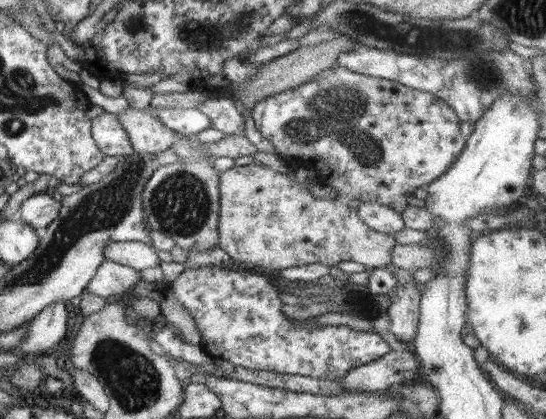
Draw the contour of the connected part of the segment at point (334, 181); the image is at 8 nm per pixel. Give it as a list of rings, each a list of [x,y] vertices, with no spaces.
[[[339,66],[324,69],[320,74],[317,74],[312,80],[264,97],[260,102],[257,102],[251,110],[252,120],[258,132],[264,136],[266,140],[270,140],[276,149],[276,153],[281,159],[286,161],[286,164],[292,170],[297,170],[299,167],[314,170],[317,174],[316,182],[322,186],[330,186],[332,190],[337,192],[337,200],[342,203],[354,202],[379,202],[384,206],[393,208],[396,212],[401,213],[408,207],[408,198],[414,195],[414,190],[421,188],[426,184],[434,182],[439,176],[442,176],[454,164],[454,159],[460,156],[460,153],[465,147],[467,136],[461,133],[461,120],[446,102],[440,98],[436,98],[429,92],[422,92],[421,90],[414,90],[413,88],[404,86],[400,82],[392,80],[384,80],[383,78],[376,78],[374,76],[366,76],[365,74],[358,74],[357,72],[350,72],[347,68],[340,68]]]

